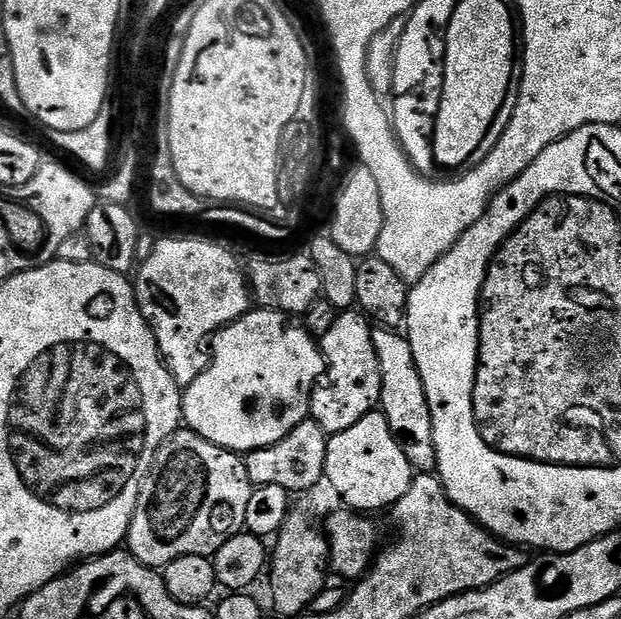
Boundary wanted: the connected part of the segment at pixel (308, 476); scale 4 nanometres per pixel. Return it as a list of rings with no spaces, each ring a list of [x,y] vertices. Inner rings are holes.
[[[305,418],[284,440],[276,440],[268,448],[249,451],[245,455],[248,480],[253,486],[267,486],[277,484],[278,487],[290,491],[291,495],[298,496],[301,490],[310,490],[326,476],[326,453],[328,452],[328,436],[314,418]]]

